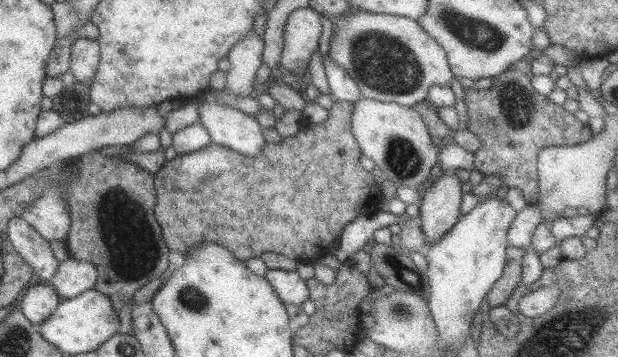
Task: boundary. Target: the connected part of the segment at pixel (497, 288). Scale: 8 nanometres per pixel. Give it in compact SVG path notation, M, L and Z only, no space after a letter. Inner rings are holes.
M510 245L507 247L504 275L492 285L487 295L491 307L505 305L506 299L509 299L522 281L524 254L526 254L525 248Z

